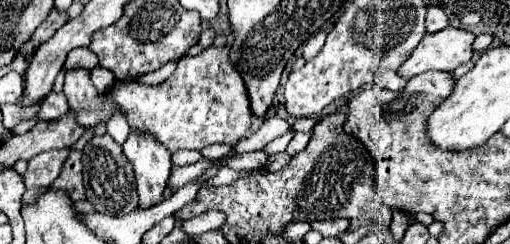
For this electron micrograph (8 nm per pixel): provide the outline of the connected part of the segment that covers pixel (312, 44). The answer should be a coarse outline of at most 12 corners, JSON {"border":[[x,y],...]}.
{"border":[[317,32],[303,46],[303,58],[313,58],[325,44],[327,32]]}

